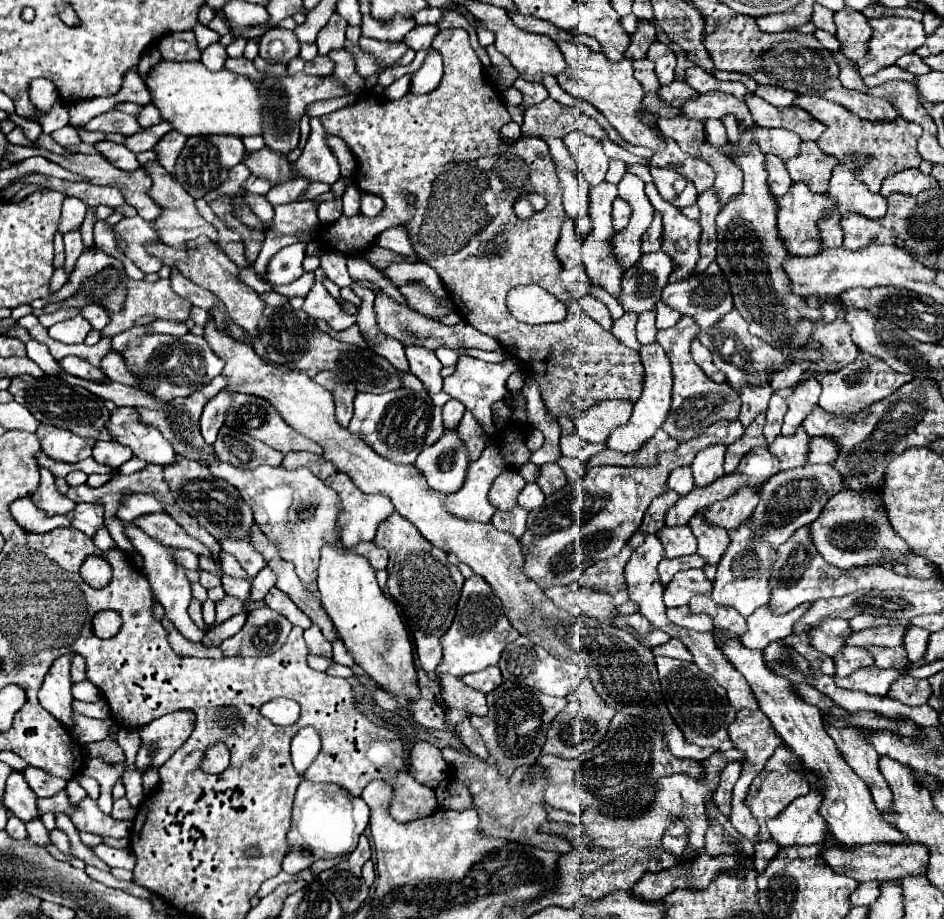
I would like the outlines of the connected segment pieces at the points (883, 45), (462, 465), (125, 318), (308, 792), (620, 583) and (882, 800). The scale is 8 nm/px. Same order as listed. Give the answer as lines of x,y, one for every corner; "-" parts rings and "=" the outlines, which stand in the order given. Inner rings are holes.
880,17
868,19
872,27
872,37
868,41
868,51
856,61
860,77
874,75
882,67
890,67
898,57
916,51
924,39
922,23
906,17
=
446,431
436,445
418,455
414,467
426,477
430,489
450,495
456,493
466,479
468,453
456,431
=
124,277
124,281
128,287
126,307
122,313
110,313
112,321
104,327
102,337
114,337
116,333
130,329
134,321
144,315
154,315
156,319
170,319
170,321
188,319
192,305
172,291
170,279
158,279
156,283
146,283
=
302,781
296,791
294,807
292,807
292,825
288,831
288,853
282,861
282,869
286,873
300,873
320,859
336,859
352,853
358,845
360,835
368,825
370,809
360,799
350,795
346,789
334,783
312,783
-
324,789
324,791
322,791
-
302,849
310,855
302,855
=
624,545
620,555
604,561
604,563
596,563
596,567
588,567
588,571
584,571
584,575
578,579
578,585
608,593
608,595
620,599
620,595
626,593
624,565
630,559
630,555
632,555
632,549
628,545
=
826,723
826,731
834,739
844,761
870,787
878,811
886,813
892,807
892,791
886,779
882,777
882,773
878,771
880,755
876,755
874,747
870,743
864,743
864,739
860,739
860,735
856,735
856,729
852,727
836,729
836,727
828,727

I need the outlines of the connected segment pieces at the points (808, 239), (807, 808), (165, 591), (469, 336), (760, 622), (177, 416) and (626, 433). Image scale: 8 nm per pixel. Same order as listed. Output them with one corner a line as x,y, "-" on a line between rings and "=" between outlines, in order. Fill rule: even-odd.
794,183
792,191
788,191
788,195
778,197
778,203
780,203
780,209
778,209
778,231
780,231
780,237
786,243
788,253
790,255
800,255
800,257
818,255
820,249
822,249
818,223
834,207
834,201
828,195
812,193
804,183
=
812,789
804,797
794,799
780,815
776,815
776,819
766,821
772,839
776,839
782,847
786,847
786,845
816,845
816,843
822,843
830,831
828,831
828,827
824,827
824,819
820,819
820,815
816,815
818,805
820,805
820,795
816,795
816,789
=
126,523
124,525
124,535
132,541
134,549
144,557
144,575
148,577
150,581
150,587
152,587
152,593
154,593
154,599
164,607
166,611
166,617
174,623
174,627
192,643
198,643
202,641
204,637
204,631
200,631
194,621
188,617
188,605
190,605
190,599
192,599
192,591
190,591
190,583
186,579
186,569
180,567
172,555
170,555
170,549
164,547
162,543
156,543
156,539
148,539
148,535
138,529
136,525
132,523
=
380,293
376,297
376,303
374,303
374,311
376,311
376,325
378,329
386,335
386,337
392,337
400,343
416,343
416,345
422,345
426,347
428,351
436,351
438,347
446,347
446,349
460,349
460,347
476,347
476,349
484,349
484,351
496,351
498,349
498,341
488,337
488,335
482,335
480,331
476,331
472,325
468,325
466,321
460,321
458,325
454,327
446,327
442,323
436,323
434,319
428,319
424,315
420,315
418,311
412,311
408,307
402,307
398,305
392,297
388,297
386,293
=
804,603
804,607
796,607
796,611
790,611
788,615
772,615
772,611
768,611
768,605
756,609
746,619
748,631
740,635
740,643
748,649
762,651
768,643
788,637
792,633
792,625
800,615
804,615
808,607
810,605
=
218,375
216,379
212,379
210,383
206,383
202,389
194,391
190,397
186,399
174,399
170,401
166,407
162,409
140,409
140,417
142,417
142,423
148,423
148,425
154,425
156,429
160,429
160,433
172,443
174,451
186,459
192,459
192,461
198,461
202,465
208,465
210,461
216,461
216,451
212,445
208,445
204,439
202,439
202,433
200,433
200,425
198,425
198,419
202,415
202,409
204,409
204,403
208,399
212,399
222,387
226,387
226,379
222,375
=
658,343
642,345
640,359
644,365
644,375
646,375
642,397
634,403
634,411
632,411
632,419
630,419
628,427
620,427
620,431
614,431
606,443
610,449
622,451
622,453
640,451
642,445
646,445
654,437
654,433
664,425
668,411
670,411
670,403
672,403
672,369
670,369
670,361
668,361
668,355
664,353
664,349

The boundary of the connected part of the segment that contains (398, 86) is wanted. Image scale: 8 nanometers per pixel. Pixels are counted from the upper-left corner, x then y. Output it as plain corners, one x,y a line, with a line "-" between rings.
404,75
402,79
398,79
390,85
390,99
398,99
410,91
410,77
412,75

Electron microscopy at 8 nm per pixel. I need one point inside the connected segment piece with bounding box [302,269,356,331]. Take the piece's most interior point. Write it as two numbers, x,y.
319,304

